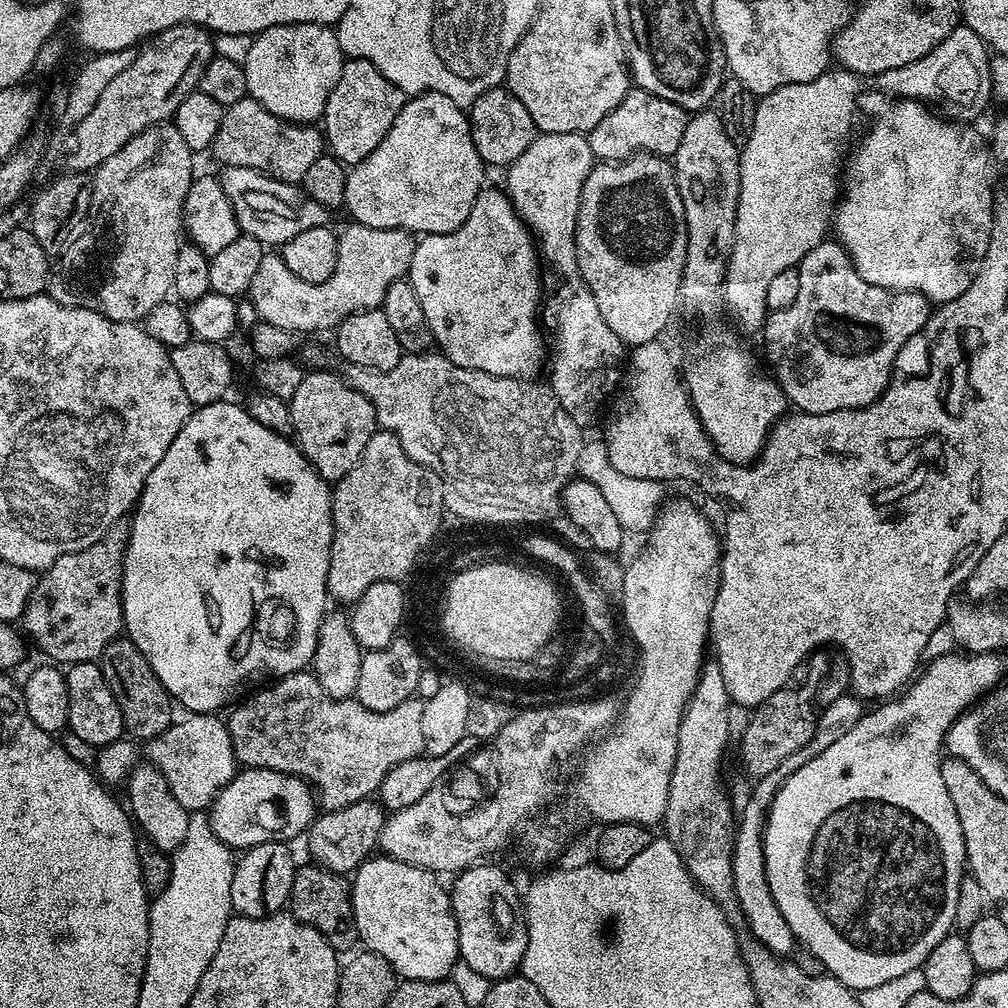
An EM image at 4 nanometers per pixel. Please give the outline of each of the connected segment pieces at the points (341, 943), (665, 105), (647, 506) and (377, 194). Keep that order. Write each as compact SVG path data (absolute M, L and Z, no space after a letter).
M319 866L311 867L297 867L296 877L290 886L287 907L296 919L318 930L318 934L322 934L322 938L326 938L332 948L348 948L358 940L349 881L339 872L327 872Z
M629 87L626 98L614 106L614 110L598 126L591 128L587 135L593 157L600 162L628 160L637 152L651 152L653 156L675 157L678 142L686 134L689 113L658 94L650 94L645 88Z
M589 439L582 446L582 450L578 454L576 471L583 479L594 482L594 486L598 486L598 490L602 490L606 502L614 510L614 514L618 518L620 525L624 527L625 533L647 533L652 525L656 523L656 518L660 515L662 505L665 503L665 485L658 480L630 478L630 474L621 474L619 470L614 470L614 466L610 462L610 454L606 450L603 439Z
M424 92L419 96L409 97L399 111L398 117L394 120L394 124L387 131L382 142L375 147L362 162L353 165L348 171L346 180L346 194L344 195L345 211L349 212L352 220L355 223L362 225L364 228L370 229L402 229L404 231L419 234L432 235L434 233L452 233L460 225L465 224L466 218L470 216L470 210L473 209L473 204L477 200L478 194L483 191L485 182L484 171L486 165L478 154L477 147L474 146L472 136L471 121L467 113L461 108L461 105L454 103L446 95L438 94L437 92Z

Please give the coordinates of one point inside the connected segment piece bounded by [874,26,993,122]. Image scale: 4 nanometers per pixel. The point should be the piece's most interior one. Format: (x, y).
(955, 75)

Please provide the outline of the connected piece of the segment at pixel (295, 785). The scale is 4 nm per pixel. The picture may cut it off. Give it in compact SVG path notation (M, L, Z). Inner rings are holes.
M244 768L215 796L206 815L225 846L247 850L266 842L292 842L295 836L303 837L318 815L318 800L312 785L300 776L269 768Z

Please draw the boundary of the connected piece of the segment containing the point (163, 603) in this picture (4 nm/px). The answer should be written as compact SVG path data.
M223 399L217 400L215 404L199 405L188 417L182 430L178 430L174 442L170 442L170 450L162 454L162 462L150 470L130 516L124 577L120 583L120 601L124 607L123 631L127 639L132 640L138 650L142 650L146 662L150 662L150 670L154 670L158 682L162 682L173 701L179 707L181 704L188 708L184 710L192 714L216 714L221 711L219 708L227 709L241 695L240 687L251 680L267 681L269 678L305 671L312 663L318 630L329 607L327 604L330 604L328 571L332 553L332 493L329 481L323 480L314 471L312 463L287 435L266 430L262 422L254 422L254 418L250 418L247 407L240 405L239 408L236 404L228 403L227 399Z

